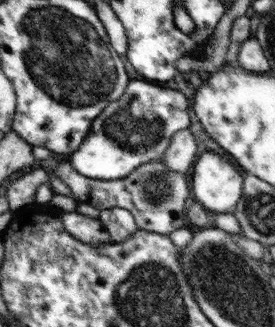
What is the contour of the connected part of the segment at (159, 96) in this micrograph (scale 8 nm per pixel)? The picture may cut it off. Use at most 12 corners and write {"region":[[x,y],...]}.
{"region":[[130,81],[71,154],[77,173],[123,179],[163,161],[190,125],[179,90]]}

